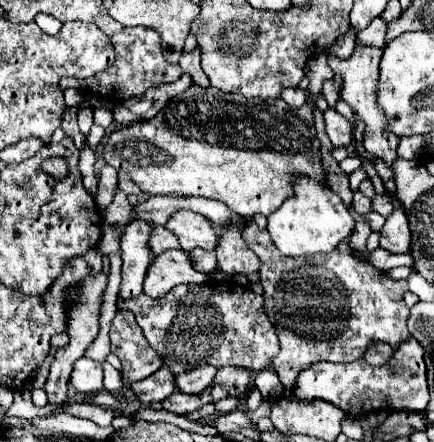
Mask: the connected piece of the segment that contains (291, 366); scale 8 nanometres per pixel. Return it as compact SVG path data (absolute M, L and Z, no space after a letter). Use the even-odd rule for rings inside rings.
M255 223L243 227L243 239L261 261L259 275L265 297L265 313L275 325L281 343L281 351L273 359L273 369L285 389L291 389L291 385L295 385L295 377L303 369L307 369L307 365L319 361L357 361L363 357L371 343L381 341L397 349L403 341L411 339L411 333L407 329L409 307L403 301L407 281L395 281L385 273L379 273L369 261L357 257L347 241L339 243L335 251L325 255L285 257L279 253L279 249L275 249L269 233L265 229L259 229Z

